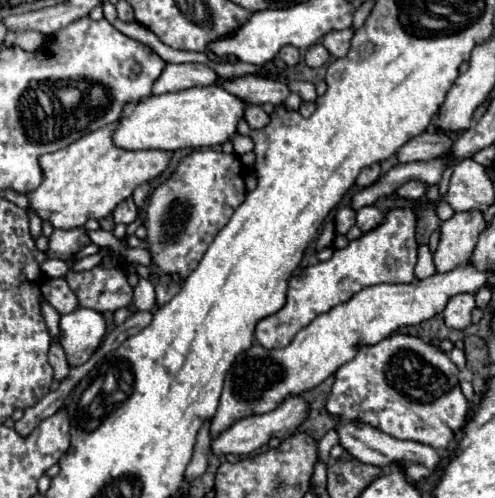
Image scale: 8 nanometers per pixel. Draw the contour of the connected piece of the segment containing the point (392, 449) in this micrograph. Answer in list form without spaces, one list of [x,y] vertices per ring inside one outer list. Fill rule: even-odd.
[[[358,420],[340,422],[336,426],[336,432],[338,432],[338,438],[340,438],[340,446],[344,450],[348,450],[352,458],[356,458],[364,464],[380,466],[380,468],[386,468],[390,464],[398,464],[406,472],[406,478],[410,478],[410,480],[422,480],[422,478],[430,476],[436,470],[436,464],[440,462],[440,456],[432,446],[412,442],[412,440],[392,438],[390,434],[384,434],[384,432],[376,430],[374,426],[370,426],[370,424],[360,424]]]

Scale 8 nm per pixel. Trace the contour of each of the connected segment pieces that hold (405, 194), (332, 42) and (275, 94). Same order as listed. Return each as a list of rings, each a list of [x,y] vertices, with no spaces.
[[[406,182],[406,184],[402,184],[402,186],[396,190],[396,194],[398,194],[400,198],[408,198],[408,200],[416,200],[416,198],[420,198],[424,192],[426,192],[426,186],[424,186],[422,182]]]
[[[352,28],[334,30],[334,32],[330,32],[330,34],[326,34],[326,36],[322,38],[322,44],[324,44],[324,48],[328,48],[328,52],[330,52],[334,58],[340,58],[340,56],[344,56],[344,54],[348,52],[352,36],[354,36]]]
[[[248,74],[242,78],[234,78],[234,80],[220,78],[216,84],[248,104],[264,104],[264,102],[282,104],[290,94],[290,88],[286,86],[286,82],[272,80],[272,78],[260,78],[256,74]]]

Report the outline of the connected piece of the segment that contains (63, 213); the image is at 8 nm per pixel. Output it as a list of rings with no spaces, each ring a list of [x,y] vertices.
[[[108,124],[88,136],[72,142],[70,146],[40,156],[40,168],[44,174],[42,184],[26,192],[28,210],[32,210],[42,222],[50,222],[52,228],[80,228],[88,220],[102,220],[116,204],[130,198],[134,188],[142,182],[150,182],[166,170],[170,152],[164,150],[120,150],[112,144],[112,132],[118,124]]]

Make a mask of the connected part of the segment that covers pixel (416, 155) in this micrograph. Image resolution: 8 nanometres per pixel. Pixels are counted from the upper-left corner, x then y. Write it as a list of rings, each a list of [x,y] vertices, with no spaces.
[[[422,132],[420,136],[416,136],[416,138],[412,138],[408,144],[404,144],[404,146],[396,152],[396,158],[400,160],[400,164],[432,160],[432,158],[436,158],[436,156],[440,156],[440,154],[446,154],[450,146],[452,146],[452,140],[450,140],[448,136]]]

